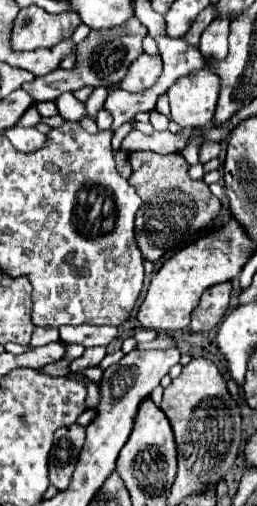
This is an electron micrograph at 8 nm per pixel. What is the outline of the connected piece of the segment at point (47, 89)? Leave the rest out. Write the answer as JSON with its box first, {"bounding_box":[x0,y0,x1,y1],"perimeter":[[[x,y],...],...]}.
{"bounding_box":[23,16,147,102],"perimeter":[[[137,16],[129,18],[127,22],[111,28],[111,30],[91,30],[89,36],[77,44],[75,68],[71,68],[71,70],[57,68],[45,76],[39,76],[39,78],[23,84],[23,88],[37,102],[45,102],[45,100],[55,100],[63,92],[75,92],[83,86],[105,86],[105,88],[109,88],[113,84],[119,84],[123,80],[129,64],[135,60],[135,56],[139,56],[139,52],[143,52],[141,42],[143,42],[145,34],[147,34],[147,28],[141,24],[141,20]]]}

